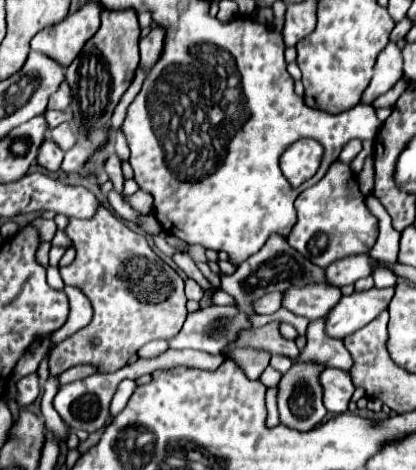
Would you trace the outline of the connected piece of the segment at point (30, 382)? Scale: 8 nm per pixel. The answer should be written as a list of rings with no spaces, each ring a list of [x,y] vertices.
[[[28,374],[28,376],[24,376],[16,386],[18,386],[18,404],[20,404],[20,406],[32,404],[32,402],[38,398],[38,394],[40,394],[38,374]]]

